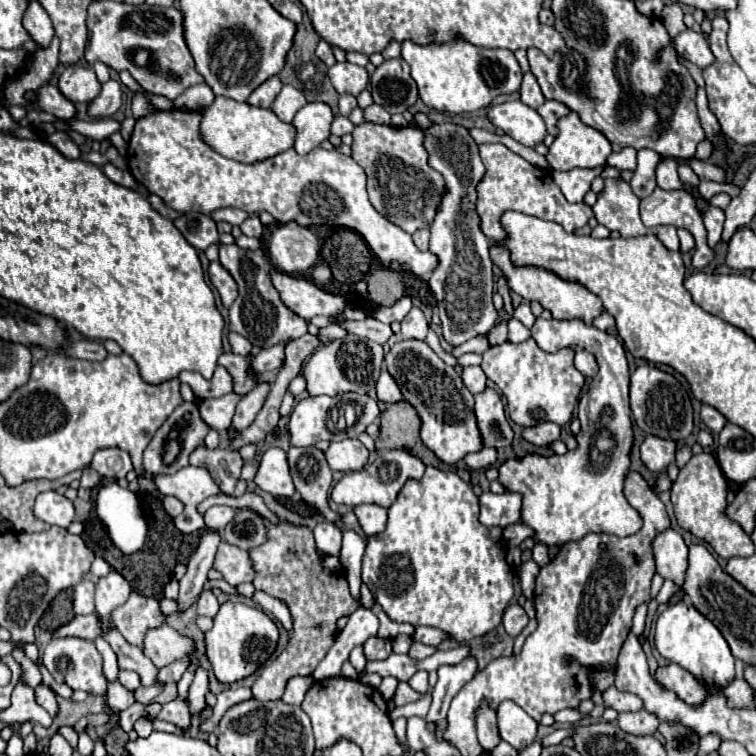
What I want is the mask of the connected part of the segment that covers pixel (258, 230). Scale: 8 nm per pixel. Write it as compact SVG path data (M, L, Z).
M250 215L242 225L240 225L242 233L248 237L260 237L262 235L262 223L258 219L258 215Z

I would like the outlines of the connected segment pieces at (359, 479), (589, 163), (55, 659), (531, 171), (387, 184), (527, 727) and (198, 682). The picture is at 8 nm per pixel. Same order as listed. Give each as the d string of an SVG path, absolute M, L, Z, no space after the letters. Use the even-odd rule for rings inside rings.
M390 449L390 451L380 453L380 457L374 463L366 465L364 469L346 473L334 485L330 497L332 497L334 503L342 503L342 505L356 507L356 505L362 505L362 503L376 503L376 505L388 509L396 501L396 497L398 497L400 489L404 487L406 479L420 479L422 475L424 475L424 463L418 457L414 457L406 449Z
M570 113L566 117L562 117L558 121L558 135L554 139L554 143L550 145L548 149L548 155L546 155L546 161L550 163L550 167L554 171L570 171L570 169L576 169L576 167L582 167L582 169L594 169L594 167L600 167L606 163L608 155L612 153L610 149L610 141L596 129L584 125L576 113Z
M56 637L46 645L46 649L42 653L42 663L48 667L48 671L52 673L52 677L58 683L66 683L72 689L82 689L90 695L106 693L108 681L102 671L102 655L98 653L98 649L94 647L92 641L78 639L78 637L64 637L64 639Z
M494 143L494 145L480 145L480 157L486 165L486 175L482 183L478 185L478 205L476 211L482 217L482 231L490 241L502 241L508 237L504 231L500 217L504 211L518 211L524 215L534 215L538 219L556 221L560 223L568 233L574 229L580 229L588 223L588 219L594 215L592 207L586 203L568 203L560 191L560 187L554 183L554 179L544 171L522 159L520 155L512 153L506 145Z
M364 121L354 127L352 137L352 159L368 175L368 195L374 209L406 233L428 227L444 195L444 179L428 165L422 131L412 125L396 129L392 125L374 125Z
M504 701L498 709L500 737L508 741L516 751L532 745L538 735L538 721L534 721L522 707L514 701Z
M198 667L198 669L196 669L196 677L194 677L194 681L192 681L192 685L190 685L190 691L188 691L190 709L192 709L194 715L200 713L200 711L206 707L206 703L204 703L206 693L208 693L208 673Z

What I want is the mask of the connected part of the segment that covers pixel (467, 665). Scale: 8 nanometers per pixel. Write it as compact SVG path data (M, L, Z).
M468 655L456 665L440 665L438 667L438 683L432 689L432 707L426 715L426 721L436 725L436 737L442 739L442 731L446 729L446 711L450 707L452 697L468 683L478 671L478 661Z

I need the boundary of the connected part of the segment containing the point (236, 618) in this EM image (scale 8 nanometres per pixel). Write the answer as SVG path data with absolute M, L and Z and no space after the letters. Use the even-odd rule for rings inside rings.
M226 601L220 605L214 625L206 631L206 657L212 663L212 671L220 683L234 683L252 675L260 663L264 663L270 653L276 649L278 627L274 621L256 607L250 607L240 601Z

